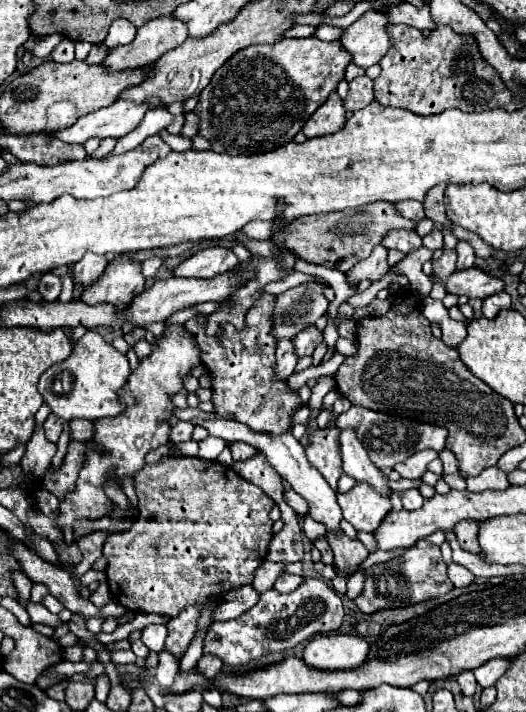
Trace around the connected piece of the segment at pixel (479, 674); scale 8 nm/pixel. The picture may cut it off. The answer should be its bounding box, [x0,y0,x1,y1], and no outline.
[474,658,510,688]

